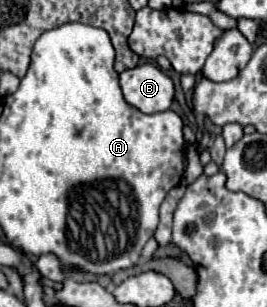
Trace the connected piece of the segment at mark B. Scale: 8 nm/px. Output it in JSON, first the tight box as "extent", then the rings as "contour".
{"extent":[120,61,174,115],"contour":[[[150,61],[122,71],[120,87],[126,103],[146,115],[170,109],[174,99],[172,79]]]}

